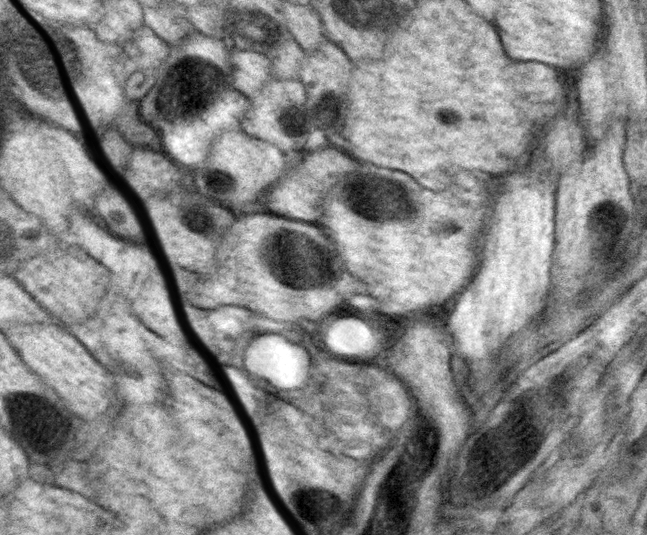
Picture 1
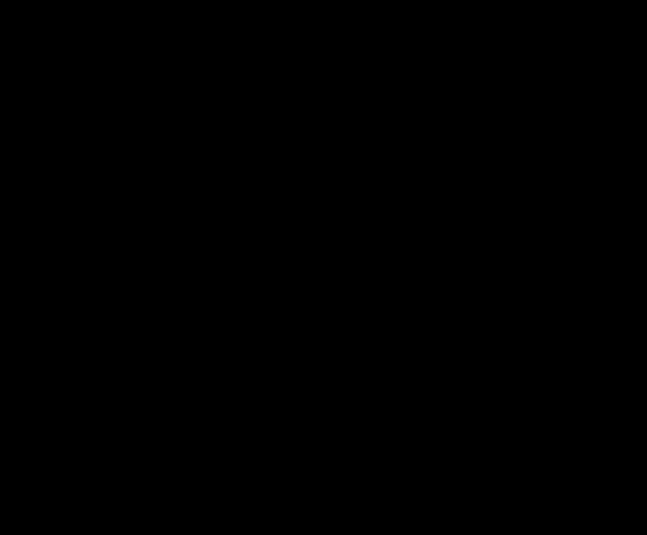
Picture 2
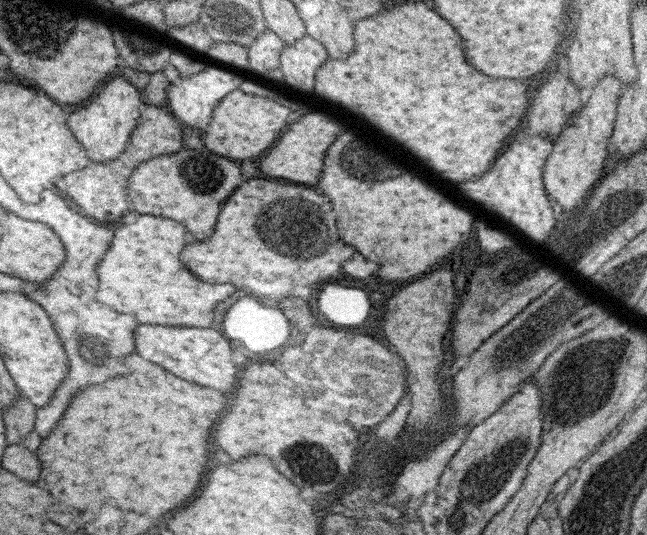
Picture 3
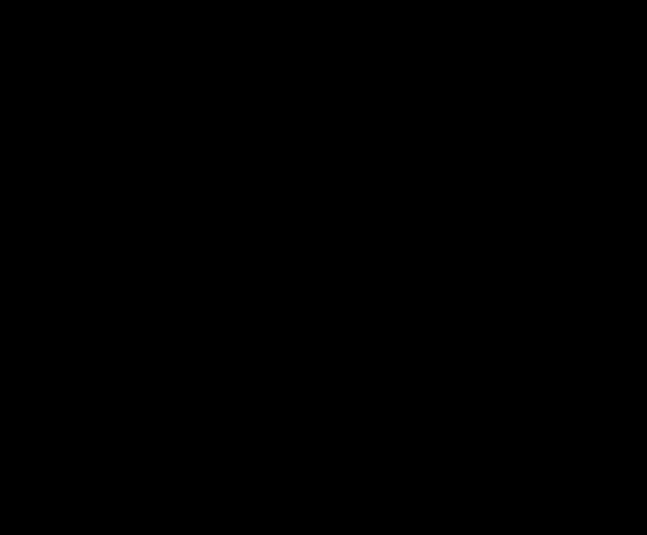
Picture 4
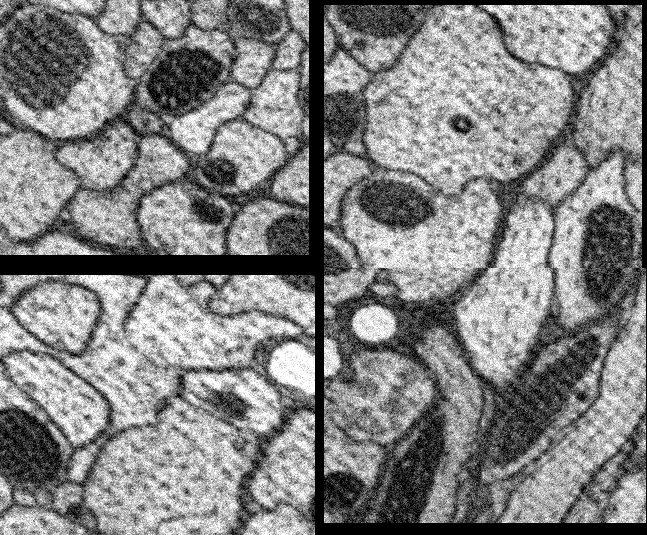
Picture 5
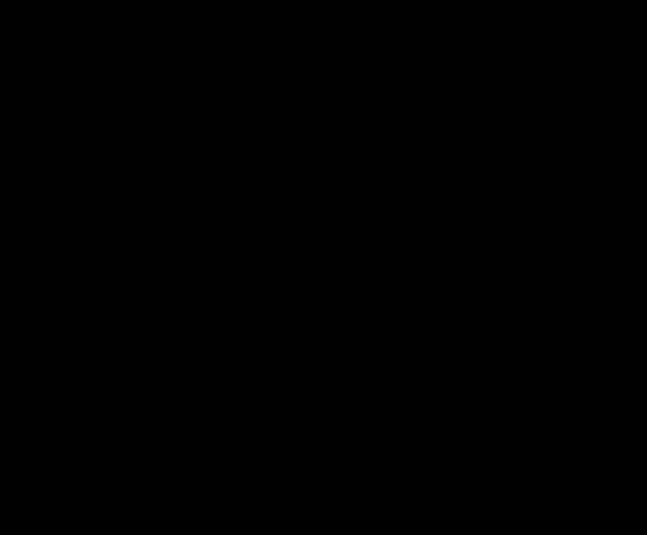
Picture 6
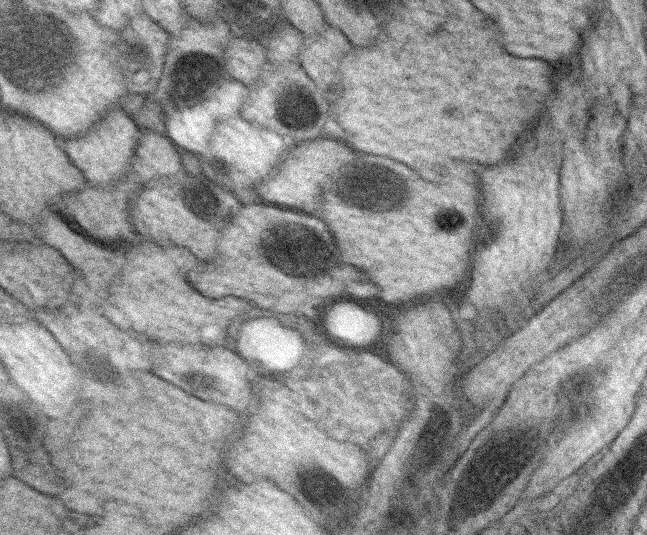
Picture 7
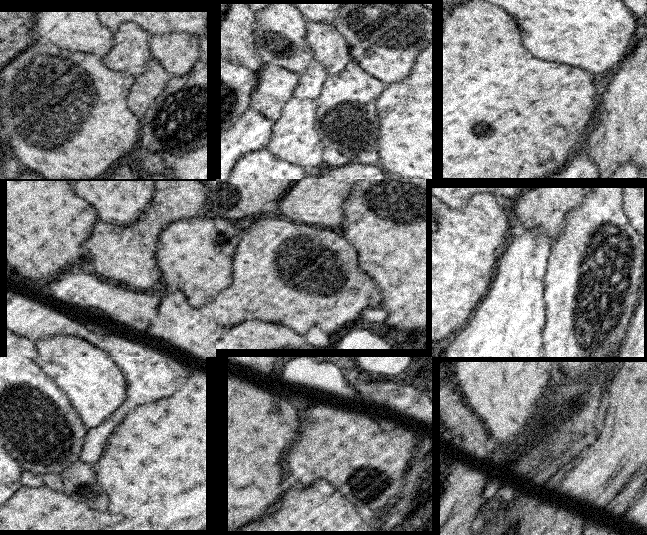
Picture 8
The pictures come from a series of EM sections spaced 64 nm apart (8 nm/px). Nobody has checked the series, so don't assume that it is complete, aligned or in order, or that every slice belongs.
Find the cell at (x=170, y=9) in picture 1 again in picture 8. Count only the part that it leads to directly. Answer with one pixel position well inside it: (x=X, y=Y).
(x=178, y=54)

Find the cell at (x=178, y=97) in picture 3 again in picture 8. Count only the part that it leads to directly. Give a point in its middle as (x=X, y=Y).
(x=197, y=172)

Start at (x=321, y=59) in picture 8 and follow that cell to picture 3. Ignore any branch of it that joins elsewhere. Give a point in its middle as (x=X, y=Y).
(x=280, y=16)

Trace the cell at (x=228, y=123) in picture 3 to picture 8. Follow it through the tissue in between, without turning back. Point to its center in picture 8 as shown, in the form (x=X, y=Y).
(x=249, y=180)

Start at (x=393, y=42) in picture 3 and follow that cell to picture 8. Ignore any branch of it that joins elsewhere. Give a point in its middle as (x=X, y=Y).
(x=477, y=111)

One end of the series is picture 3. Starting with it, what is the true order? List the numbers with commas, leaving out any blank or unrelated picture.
3, 7, 1, 5, 8

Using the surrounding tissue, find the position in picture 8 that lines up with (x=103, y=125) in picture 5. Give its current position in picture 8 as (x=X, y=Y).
(x=104, y=161)

